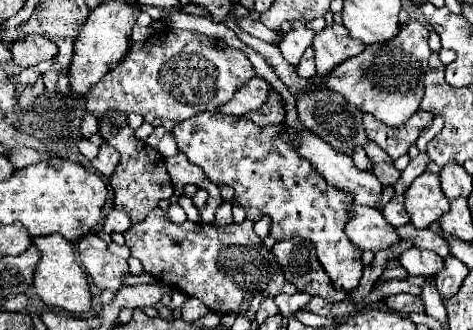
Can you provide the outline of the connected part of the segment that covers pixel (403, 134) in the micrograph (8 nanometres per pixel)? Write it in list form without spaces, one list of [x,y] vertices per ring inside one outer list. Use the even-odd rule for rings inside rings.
[[[418,110],[406,124],[392,128],[374,120],[370,114],[364,114],[364,128],[366,136],[372,142],[376,142],[392,160],[396,160],[398,156],[408,154],[408,148],[416,142],[422,128],[426,128],[432,122],[432,118],[434,116],[430,112]]]

